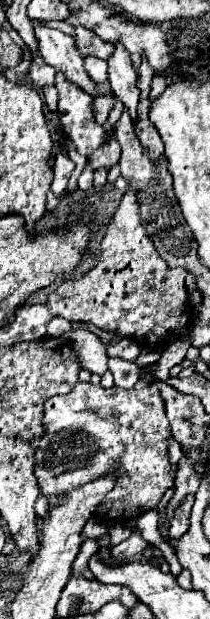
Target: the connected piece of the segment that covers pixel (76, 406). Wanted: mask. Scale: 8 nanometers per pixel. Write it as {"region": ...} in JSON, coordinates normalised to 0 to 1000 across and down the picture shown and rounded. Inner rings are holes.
{"region":[[[652,616],[624,628],[490,628],[481,622],[443,619],[367,619],[338,635],[319,638],[262,638],[214,648],[214,670],[205,670],[205,690],[214,700],[186,706],[186,719],[167,725],[167,771],[186,777],[186,790],[205,803],[310,796],[367,787],[395,787],[424,777],[452,777],[462,771],[500,771],[510,764],[557,764],[548,787],[500,800],[500,809],[452,826],[452,835],[490,842],[490,848],[529,851],[557,845],[605,845],[614,838],[643,838],[652,832],[681,832],[690,826],[719,826],[757,816],[767,803],[805,787],[824,787],[833,758],[805,748],[795,735],[795,709],[805,700],[805,680],[776,664],[767,638],[710,616]]]}

